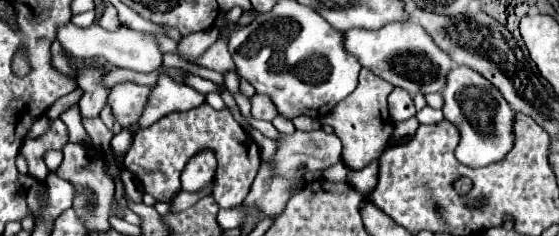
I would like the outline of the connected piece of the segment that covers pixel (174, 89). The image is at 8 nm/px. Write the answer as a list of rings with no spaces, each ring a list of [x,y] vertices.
[[[161,73],[147,97],[147,105],[139,117],[139,127],[147,129],[163,115],[169,115],[171,111],[187,111],[199,103],[203,103],[201,93],[175,81],[171,75]]]

